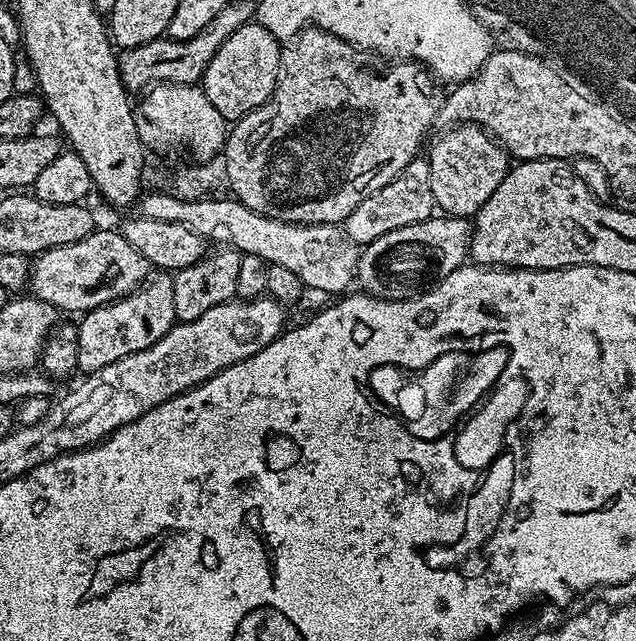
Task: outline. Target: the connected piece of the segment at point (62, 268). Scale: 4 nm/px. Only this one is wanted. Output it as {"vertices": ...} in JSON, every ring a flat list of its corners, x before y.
{"vertices":[[98,228,81,242,52,247,48,251,39,253,30,268,29,287,37,299,55,306,57,311,83,314,90,309,100,308,111,301,128,296,149,279,151,270,149,261,139,254,134,246,130,246,130,242,127,242,121,231]]}

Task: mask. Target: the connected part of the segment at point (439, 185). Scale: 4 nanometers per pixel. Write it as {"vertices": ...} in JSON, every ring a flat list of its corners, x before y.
{"vertices":[[457,124,449,127,432,144,432,149,426,153,426,159,430,166,430,190,434,190,434,202,441,213,461,218,475,217,476,212,484,205,486,198,502,186,502,178,506,178,510,167,510,157,501,144,497,144,483,128,477,128,475,124]]}

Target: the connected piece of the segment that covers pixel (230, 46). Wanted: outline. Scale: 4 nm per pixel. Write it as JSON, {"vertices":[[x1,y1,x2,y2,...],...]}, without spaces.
{"vertices":[[244,24,210,58,210,66,206,66,206,74,202,81,210,103,222,114,227,122,241,120,246,114,250,114,258,106,262,106,270,98,274,86,278,82,278,70,280,69,281,41,270,34,261,24]]}

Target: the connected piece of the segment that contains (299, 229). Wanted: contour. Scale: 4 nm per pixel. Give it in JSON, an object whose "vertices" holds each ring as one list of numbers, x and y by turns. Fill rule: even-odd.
{"vertices":[[171,191,152,192,141,195,138,201,139,215,158,218,158,222,182,222,198,233,205,242,235,250,241,254,258,254,269,265,286,266,296,274,305,289,316,292,344,294,353,287,356,267,360,261,361,249,345,234,343,227,335,224,291,224,258,214,250,206,242,206,235,198,228,200,186,201,172,195]]}

